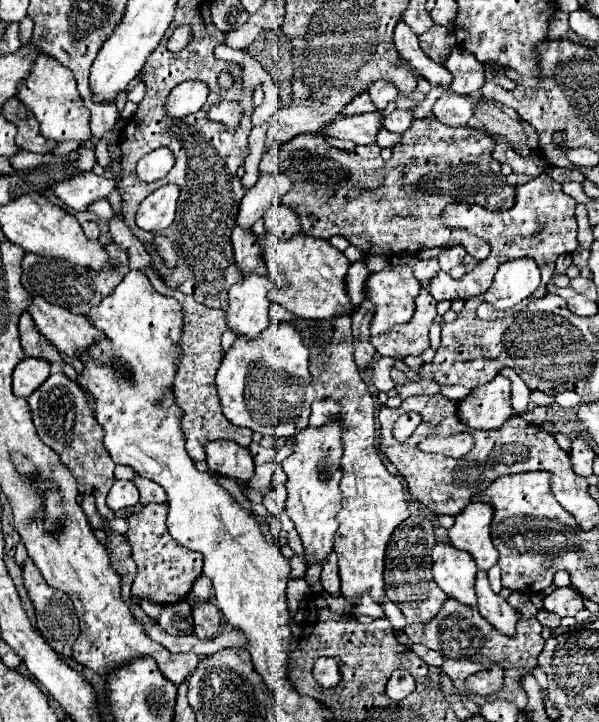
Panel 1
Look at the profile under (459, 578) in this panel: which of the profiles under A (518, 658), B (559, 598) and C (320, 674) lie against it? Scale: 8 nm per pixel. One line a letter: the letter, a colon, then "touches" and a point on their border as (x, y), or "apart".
A: touches (461, 601)
B: apart
C: apart

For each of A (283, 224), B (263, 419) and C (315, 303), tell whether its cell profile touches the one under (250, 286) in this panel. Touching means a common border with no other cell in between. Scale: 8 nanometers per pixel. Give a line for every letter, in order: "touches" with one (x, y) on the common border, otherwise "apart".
A: apart
B: touches (257, 334)
C: touches (274, 287)

